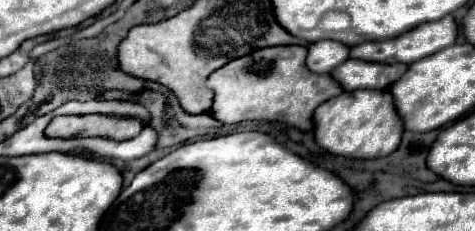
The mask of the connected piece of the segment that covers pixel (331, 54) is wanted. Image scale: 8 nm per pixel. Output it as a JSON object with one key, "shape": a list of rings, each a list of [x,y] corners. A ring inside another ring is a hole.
{"shape":[[[320,40],[320,42],[308,46],[306,66],[310,68],[310,72],[328,74],[338,64],[342,64],[344,60],[348,60],[348,52],[350,52],[350,48],[344,46],[344,44],[340,44],[340,42]]]}

